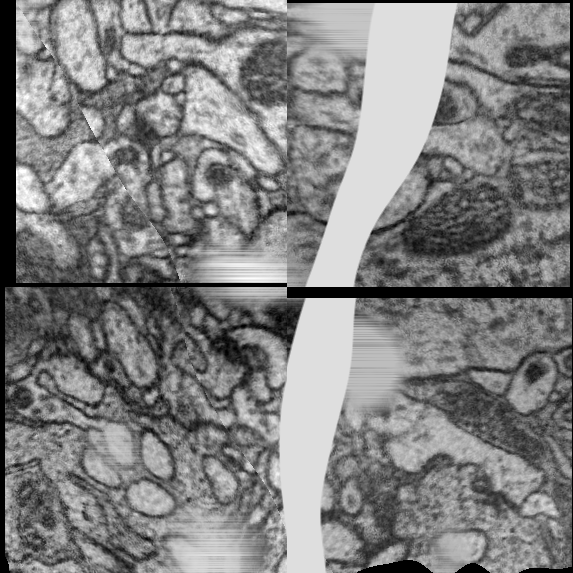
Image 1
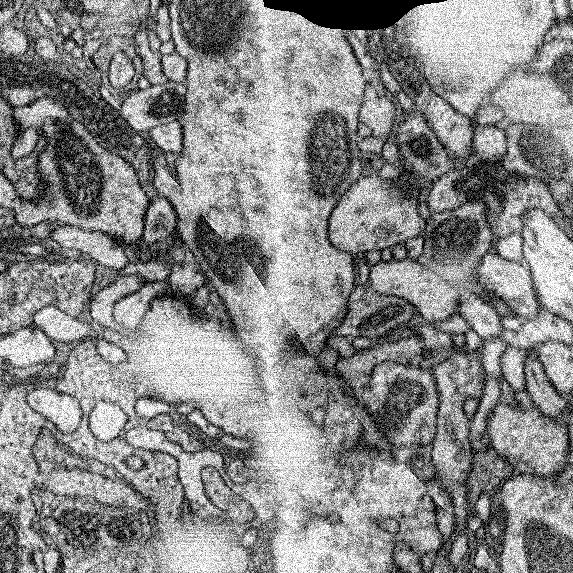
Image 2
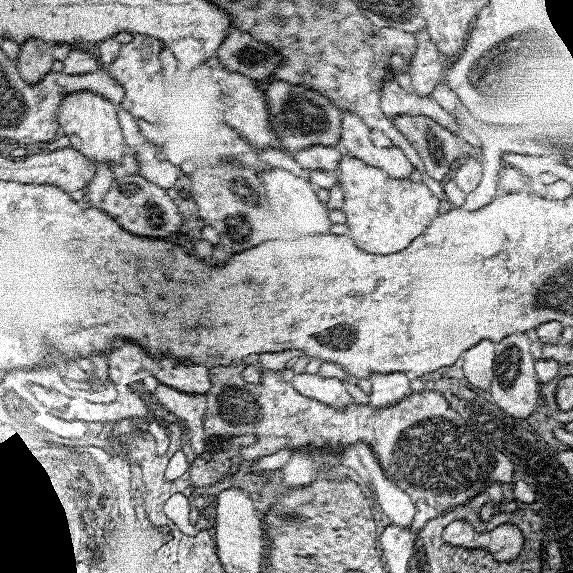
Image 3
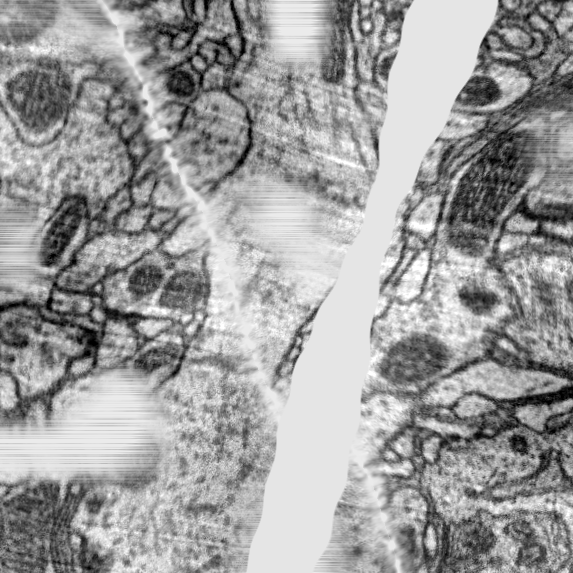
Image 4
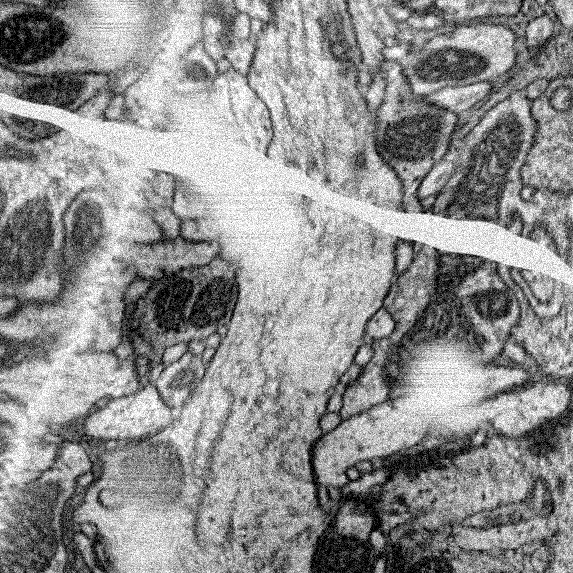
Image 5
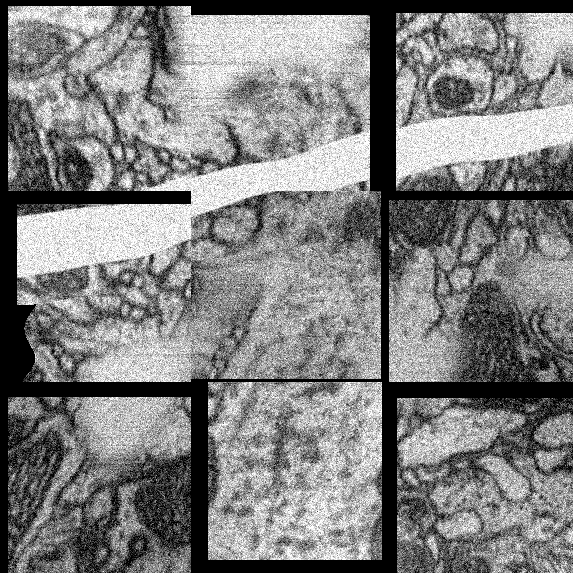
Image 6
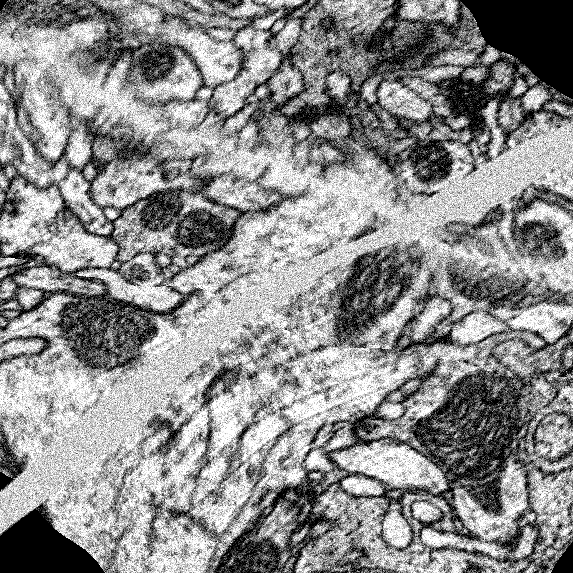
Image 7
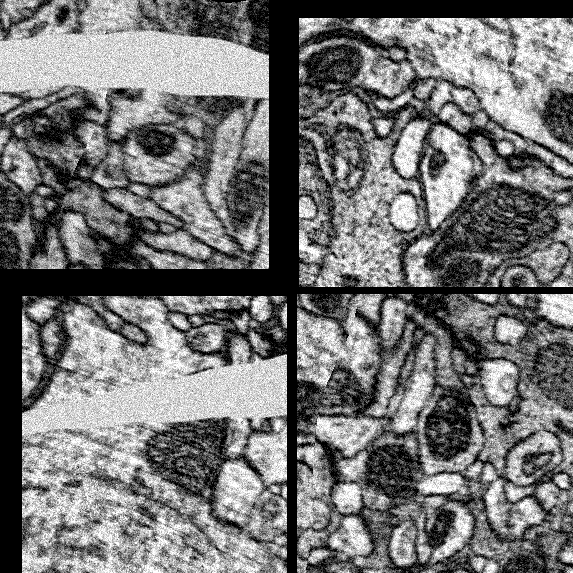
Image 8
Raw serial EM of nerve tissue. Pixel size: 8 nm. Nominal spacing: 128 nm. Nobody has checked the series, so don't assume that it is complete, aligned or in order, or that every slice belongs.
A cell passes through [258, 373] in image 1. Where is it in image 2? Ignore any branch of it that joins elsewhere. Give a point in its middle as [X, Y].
[100, 309]

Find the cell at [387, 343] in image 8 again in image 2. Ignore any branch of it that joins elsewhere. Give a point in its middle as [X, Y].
[397, 278]

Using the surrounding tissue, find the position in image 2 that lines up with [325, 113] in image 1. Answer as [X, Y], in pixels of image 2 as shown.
[424, 204]

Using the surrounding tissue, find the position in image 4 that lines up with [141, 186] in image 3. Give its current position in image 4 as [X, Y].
[137, 364]

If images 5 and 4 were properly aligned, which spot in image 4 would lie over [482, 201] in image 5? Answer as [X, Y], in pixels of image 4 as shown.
[476, 232]

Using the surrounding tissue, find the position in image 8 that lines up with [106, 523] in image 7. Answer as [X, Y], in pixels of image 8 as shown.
[49, 459]

